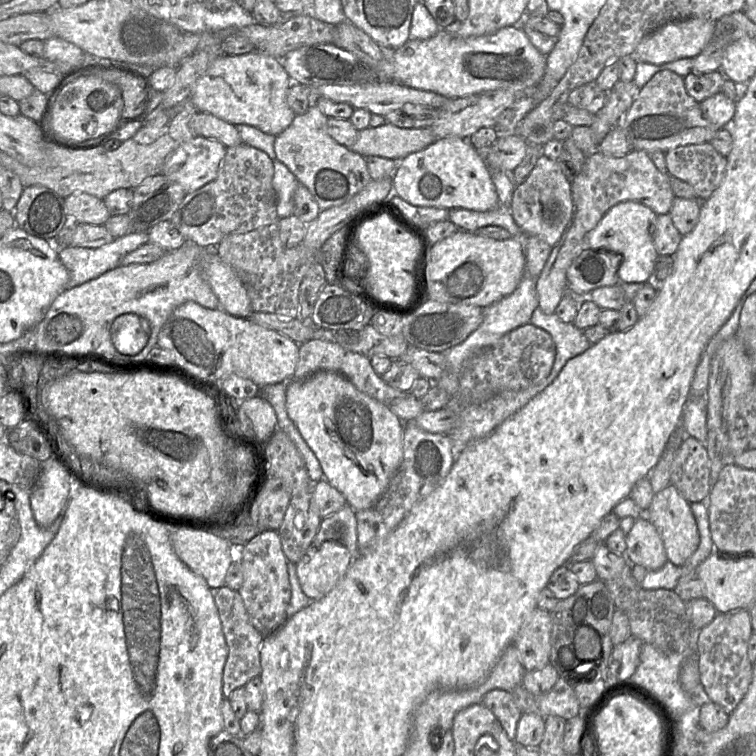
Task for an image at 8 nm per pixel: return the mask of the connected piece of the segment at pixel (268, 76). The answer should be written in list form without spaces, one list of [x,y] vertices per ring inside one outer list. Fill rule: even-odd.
[[[256,51],[221,55],[198,80],[190,98],[197,111],[212,114],[233,125],[246,124],[274,136],[288,128],[296,117],[287,103],[292,80],[282,61]]]

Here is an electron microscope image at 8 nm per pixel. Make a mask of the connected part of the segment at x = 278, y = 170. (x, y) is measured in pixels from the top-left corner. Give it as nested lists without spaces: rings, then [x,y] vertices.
[[[277,158],[273,160],[273,165],[273,188],[276,192],[276,208],[280,219],[294,215],[293,194],[300,182]]]

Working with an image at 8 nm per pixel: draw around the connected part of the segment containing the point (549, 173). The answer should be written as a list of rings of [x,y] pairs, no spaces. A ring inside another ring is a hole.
[[[541,155],[528,177],[516,185],[510,212],[520,229],[555,246],[574,219],[571,182],[560,169],[557,160]]]

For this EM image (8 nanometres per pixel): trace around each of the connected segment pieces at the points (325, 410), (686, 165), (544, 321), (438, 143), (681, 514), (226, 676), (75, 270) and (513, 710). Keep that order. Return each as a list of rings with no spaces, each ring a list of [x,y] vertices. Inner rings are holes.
[[[332,371],[289,380],[286,411],[318,459],[325,479],[345,497],[347,505],[355,512],[373,507],[403,461],[404,422]]]
[[[709,142],[678,146],[665,152],[667,173],[692,185],[697,199],[703,201],[721,184],[727,159],[721,155]]]
[[[539,307],[534,310],[530,323],[547,331],[555,343],[555,360],[548,375],[553,378],[548,383],[549,386],[568,360],[582,354],[592,344],[573,322],[565,323],[555,313],[546,314]]]
[[[459,137],[437,139],[426,148],[407,155],[398,162],[393,185],[403,200],[415,206],[484,212],[500,204],[490,169],[476,148],[468,140]]]
[[[670,483],[663,490],[654,494],[646,511],[646,517],[655,526],[662,538],[668,560],[679,567],[683,567],[700,543],[699,531],[690,503]]]
[[[222,586],[218,589],[212,589],[212,594],[228,647],[227,659],[222,673],[222,693],[225,698],[228,698],[236,688],[244,687],[249,680],[260,675],[260,646],[264,636],[251,623],[238,591]]]
[[[132,232],[98,248],[59,248],[58,257],[69,272],[67,289],[118,267],[125,255],[148,242],[148,232]]]
[[[492,689],[484,695],[481,704],[497,717],[508,738],[515,740],[517,724],[522,711],[517,706],[513,695],[505,690]]]

